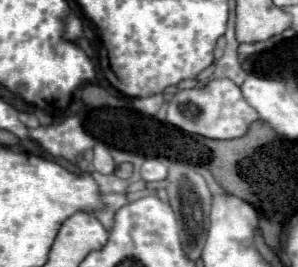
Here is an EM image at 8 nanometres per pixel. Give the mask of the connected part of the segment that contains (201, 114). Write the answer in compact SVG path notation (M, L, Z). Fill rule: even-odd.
M228 78L210 80L202 88L178 90L168 102L168 122L184 132L212 140L232 140L246 134L248 126L258 120L258 112L246 102L242 90Z

